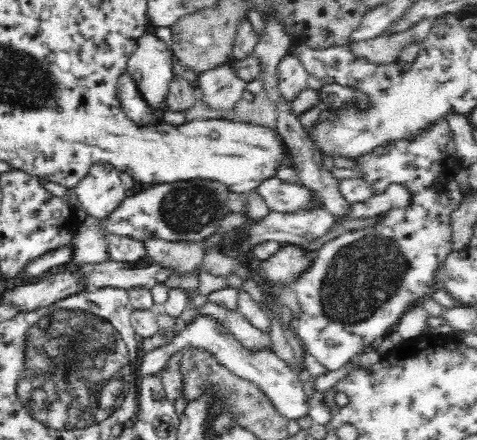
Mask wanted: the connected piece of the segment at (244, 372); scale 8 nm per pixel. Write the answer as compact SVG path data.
M198 315L190 324L182 329L177 336L170 340L166 345L160 345L154 353L144 353L139 360L139 375L142 377L150 374L159 374L166 366L170 357L186 348L186 346L195 346L209 350L220 364L223 364L228 371L236 374L243 380L254 382L264 391L264 395L270 399L272 405L278 409L280 415L286 419L299 419L308 416L309 410L313 407L308 404L308 397L304 394L304 376L298 374L284 360L280 359L272 351L250 351L238 341L232 333L226 332L222 324L211 316Z

